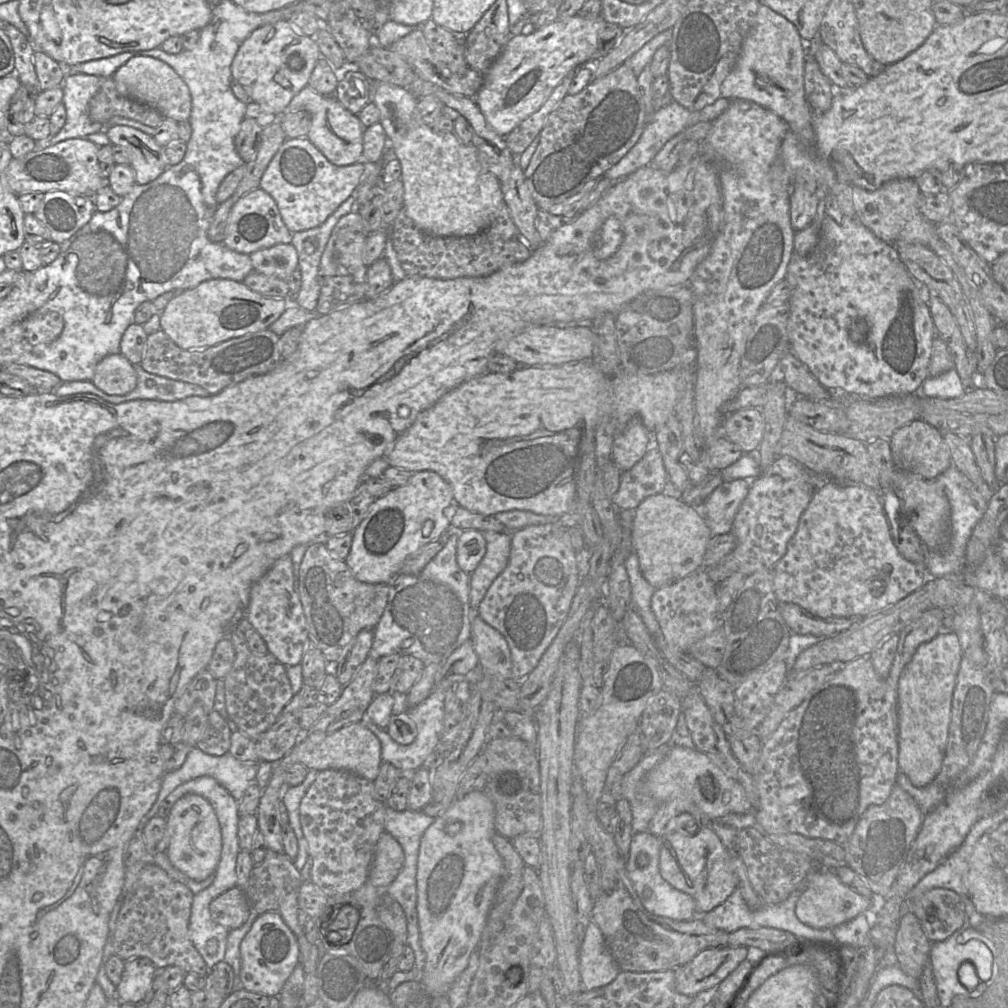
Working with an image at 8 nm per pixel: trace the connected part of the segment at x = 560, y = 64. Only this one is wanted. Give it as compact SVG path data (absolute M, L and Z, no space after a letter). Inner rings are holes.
M578 14L559 18L526 36L510 36L486 71L482 86L474 97L489 127L505 137L536 112L571 70L582 67L591 59L605 25L602 16L585 18Z

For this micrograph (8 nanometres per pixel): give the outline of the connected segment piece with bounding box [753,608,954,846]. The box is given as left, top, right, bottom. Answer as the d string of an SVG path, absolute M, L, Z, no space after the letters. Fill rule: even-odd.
M932 609L926 612L915 622L911 622L898 634L897 652L892 664L890 674L886 678L881 678L873 668L872 662L868 657L859 657L848 663L841 665L835 675L823 682L794 708L780 723L775 732L762 744L759 757L759 771L753 777L754 783L759 794L758 809L754 810L759 829L764 833L789 832L813 839L822 839L838 845L844 845L855 829L855 826L864 812L871 806L882 805L890 797L892 788L896 783L896 777L900 773L898 766L899 745L898 745L898 680L904 667L909 663L918 647L931 641L942 632L954 632L951 630L943 631L943 622L947 611L942 609Z

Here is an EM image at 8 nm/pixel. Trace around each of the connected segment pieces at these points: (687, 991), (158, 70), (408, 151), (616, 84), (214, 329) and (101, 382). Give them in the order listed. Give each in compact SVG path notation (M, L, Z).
M723 946L708 948L698 952L688 963L674 969L674 987L680 994L694 997L697 994L716 988L748 956L745 946Z
M134 57L121 66L112 78L121 96L156 109L164 119L180 123L190 118L192 102L189 88L168 64L152 57Z
M375 82L373 101L380 111L379 123L387 136L389 147L401 164L400 180L404 186L404 213L423 231L439 237L474 236L486 230L505 206L500 180L483 166L479 151L472 145L459 142L454 134L435 132L417 118L417 98L402 87Z
M623 64L609 74L594 78L583 90L565 98L547 116L539 133L539 143L524 170L525 182L539 209L549 209L580 193L589 182L597 182L619 162L637 143L649 121L642 93L635 75L628 64Z
M211 279L180 291L160 314L160 329L181 349L203 349L231 338L269 329L291 304L288 298L262 296L228 279Z
M122 354L104 357L96 366L92 383L108 395L126 395L135 389L135 367Z

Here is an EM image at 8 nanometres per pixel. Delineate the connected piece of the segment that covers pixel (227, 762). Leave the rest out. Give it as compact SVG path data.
M192 748L187 755L187 758L183 765L172 772L165 772L156 801L162 802L165 798L179 785L190 781L192 779L209 776L214 778L222 787L224 787L228 793L237 801L239 801L249 786L249 784L255 782L257 774L257 762L244 762L234 758L229 753L221 756L212 756L204 753L198 748Z

